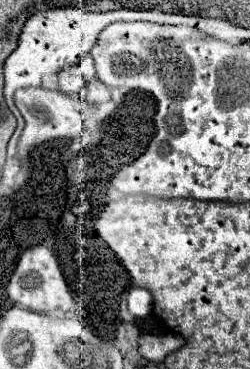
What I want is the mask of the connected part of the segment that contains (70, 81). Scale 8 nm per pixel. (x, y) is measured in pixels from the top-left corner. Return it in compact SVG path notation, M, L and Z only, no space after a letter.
M78 65L66 67L58 73L58 87L60 91L72 95L72 93L80 93L82 87L86 85L86 79L82 77L82 73L78 71Z

